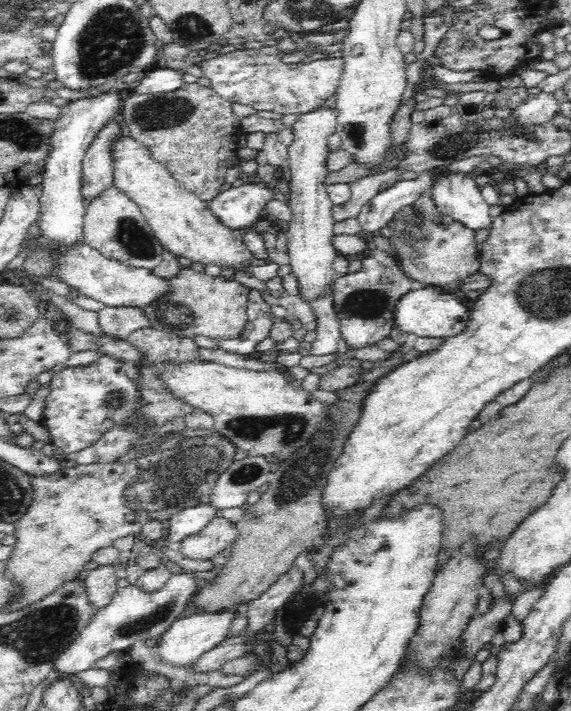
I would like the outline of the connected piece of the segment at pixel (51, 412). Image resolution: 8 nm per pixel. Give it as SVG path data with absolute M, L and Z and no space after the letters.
M102 356L98 358L98 360L94 360L94 362L90 362L90 364L86 366L66 367L61 371L53 372L49 384L50 394L48 394L48 397L46 398L46 405L44 406L43 414L39 423L43 426L43 428L47 429L47 432L49 432L50 442L54 448L62 448L64 454L78 453L81 450L88 448L88 446L92 446L92 444L102 438L102 436L104 436L104 434L106 434L112 426L130 426L130 428L132 428L132 432L138 432L140 436L142 436L148 428L154 428L154 421L152 421L148 415L144 417L144 415L138 411L140 410L140 406L142 406L142 402L144 402L144 397L142 397L142 391L140 391L138 383L136 383L136 380L130 379L128 374L124 371L124 368L122 368L122 364L112 359L112 357L109 358Z

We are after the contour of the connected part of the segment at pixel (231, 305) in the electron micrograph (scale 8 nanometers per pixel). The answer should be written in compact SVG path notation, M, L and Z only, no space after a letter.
M182 265L174 276L167 278L167 286L170 290L164 296L160 296L158 300L146 306L141 306L150 327L178 333L183 337L209 336L214 340L234 338L243 329L247 321L250 288L236 281L235 278L209 276Z

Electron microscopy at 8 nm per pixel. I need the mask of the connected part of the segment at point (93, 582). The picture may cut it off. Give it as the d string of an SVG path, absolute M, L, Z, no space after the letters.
M106 564L83 574L82 581L86 587L86 593L96 610L110 602L111 596L119 589L116 585L118 582L116 571L115 564Z

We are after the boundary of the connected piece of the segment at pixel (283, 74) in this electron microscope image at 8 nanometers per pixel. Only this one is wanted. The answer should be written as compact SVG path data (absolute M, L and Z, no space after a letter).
M234 50L229 54L215 54L210 60L202 60L197 64L204 77L210 79L211 88L221 97L231 103L248 104L256 110L268 110L270 112L284 114L297 114L315 109L317 106L335 95L342 78L342 58L317 57L310 64L284 64L280 55L264 55L260 50Z

